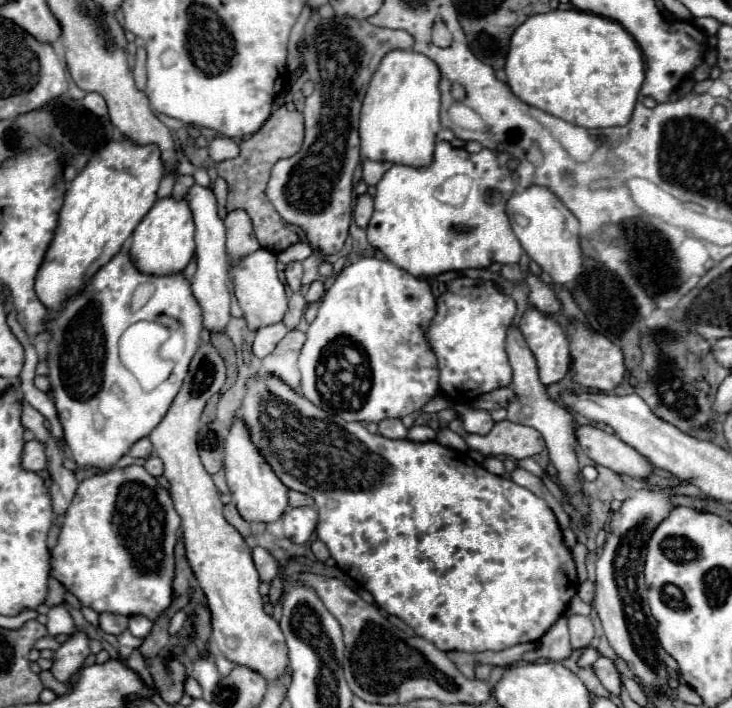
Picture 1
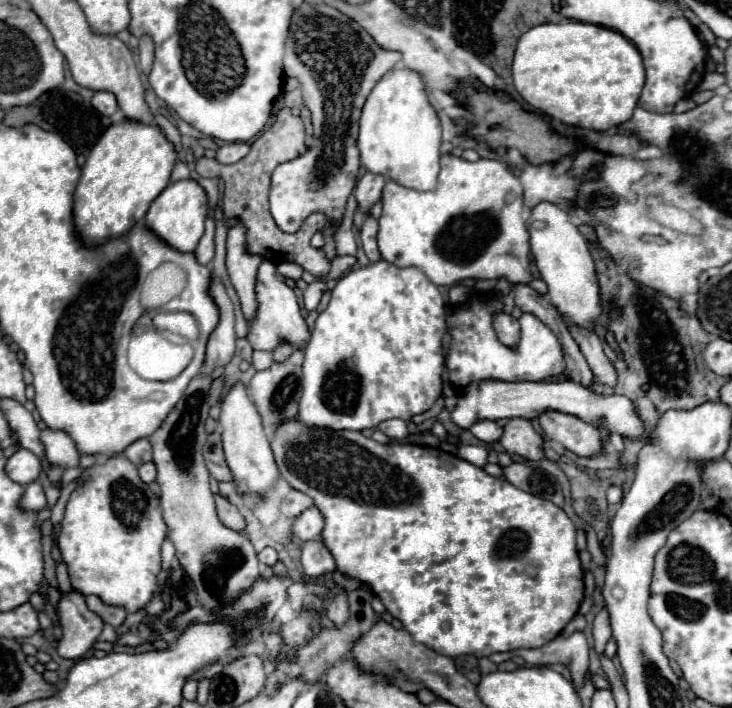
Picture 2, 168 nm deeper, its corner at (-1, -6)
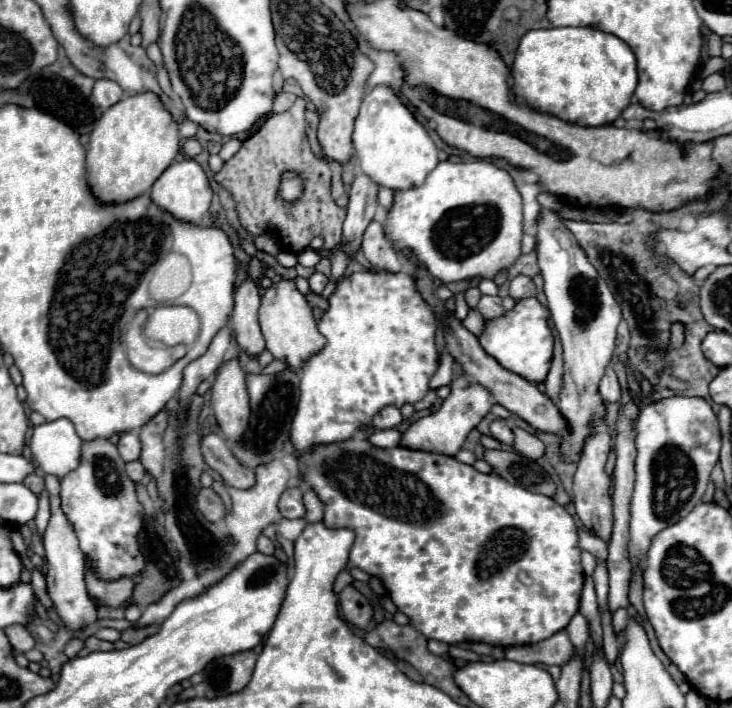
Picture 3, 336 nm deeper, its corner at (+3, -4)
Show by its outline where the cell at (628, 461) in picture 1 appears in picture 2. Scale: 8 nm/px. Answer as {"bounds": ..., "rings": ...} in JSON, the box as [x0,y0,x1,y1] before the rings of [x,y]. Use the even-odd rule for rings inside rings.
{"bounds":[538,411,602,457],"rings":[[[544,411],[538,415],[538,423],[542,431],[564,445],[564,449],[580,455],[592,457],[602,451],[602,435],[592,425],[574,415],[560,413],[560,411]]]}

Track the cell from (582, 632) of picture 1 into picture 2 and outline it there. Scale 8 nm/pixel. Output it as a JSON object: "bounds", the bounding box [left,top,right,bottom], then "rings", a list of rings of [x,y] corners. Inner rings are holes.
{"bounds":[492,633,588,685],"rings":[[[574,633],[570,637],[556,637],[538,649],[516,649],[506,653],[492,653],[494,663],[502,663],[514,657],[522,657],[528,665],[552,665],[560,663],[570,669],[572,681],[580,685],[588,675],[588,641],[584,633]]]}

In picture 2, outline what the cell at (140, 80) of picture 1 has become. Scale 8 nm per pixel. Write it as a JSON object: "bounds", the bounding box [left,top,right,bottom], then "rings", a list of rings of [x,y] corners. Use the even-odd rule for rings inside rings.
{"bounds":[138,35,154,75],"rings":[[[142,35],[138,49],[140,49],[140,67],[142,67],[142,71],[148,75],[150,69],[152,69],[152,59],[154,59],[152,37],[150,37],[150,35]]]}

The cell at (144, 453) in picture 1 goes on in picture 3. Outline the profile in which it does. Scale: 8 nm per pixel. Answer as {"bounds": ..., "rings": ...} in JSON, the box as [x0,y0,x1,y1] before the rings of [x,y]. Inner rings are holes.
{"bounds":[118,431,142,461],"rings":[[[132,431],[130,433],[122,433],[120,441],[118,441],[118,451],[120,451],[124,461],[136,461],[140,457],[140,451],[142,451],[138,435],[132,433]]]}

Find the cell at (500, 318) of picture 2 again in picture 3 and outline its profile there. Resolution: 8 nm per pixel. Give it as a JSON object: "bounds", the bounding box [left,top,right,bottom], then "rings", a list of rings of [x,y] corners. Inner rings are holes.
{"bounds":[478,295,506,321],"rings":[[[482,295],[480,303],[478,303],[478,311],[482,313],[482,317],[486,321],[498,319],[498,317],[502,317],[506,313],[504,307],[502,307],[502,299],[500,297],[488,297],[488,295]]]}

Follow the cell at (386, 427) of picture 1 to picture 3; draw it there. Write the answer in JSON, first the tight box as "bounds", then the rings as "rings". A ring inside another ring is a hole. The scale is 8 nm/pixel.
{"bounds":[372,407,402,429],"rings":[[[384,407],[374,419],[372,419],[372,425],[376,429],[394,429],[402,423],[402,415],[400,415],[400,409],[396,407]]]}

